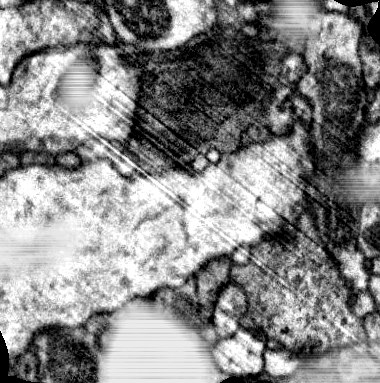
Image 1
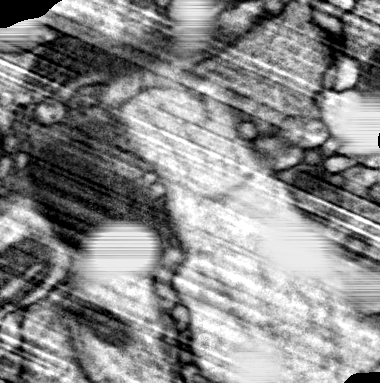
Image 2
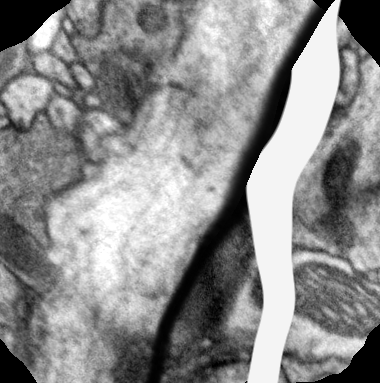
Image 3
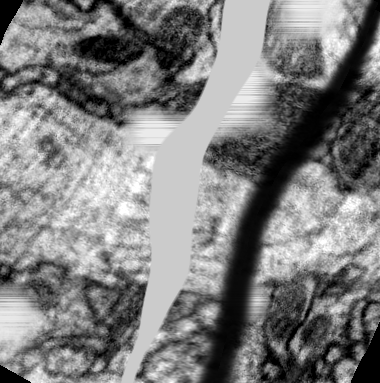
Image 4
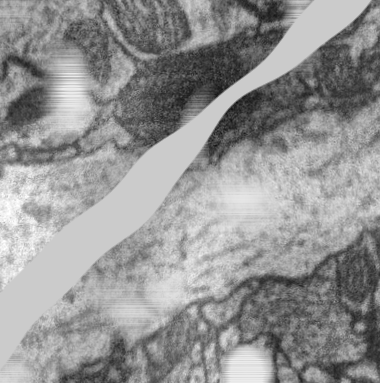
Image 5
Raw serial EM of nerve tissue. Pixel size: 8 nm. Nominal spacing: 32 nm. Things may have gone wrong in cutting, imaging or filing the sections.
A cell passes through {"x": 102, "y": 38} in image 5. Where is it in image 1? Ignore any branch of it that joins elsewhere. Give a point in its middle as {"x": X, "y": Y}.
{"x": 44, "y": 22}

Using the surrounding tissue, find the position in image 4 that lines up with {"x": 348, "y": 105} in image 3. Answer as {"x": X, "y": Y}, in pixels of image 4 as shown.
{"x": 54, "y": 67}

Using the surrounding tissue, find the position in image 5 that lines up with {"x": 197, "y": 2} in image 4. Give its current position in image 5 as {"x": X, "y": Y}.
{"x": 85, "y": 15}

